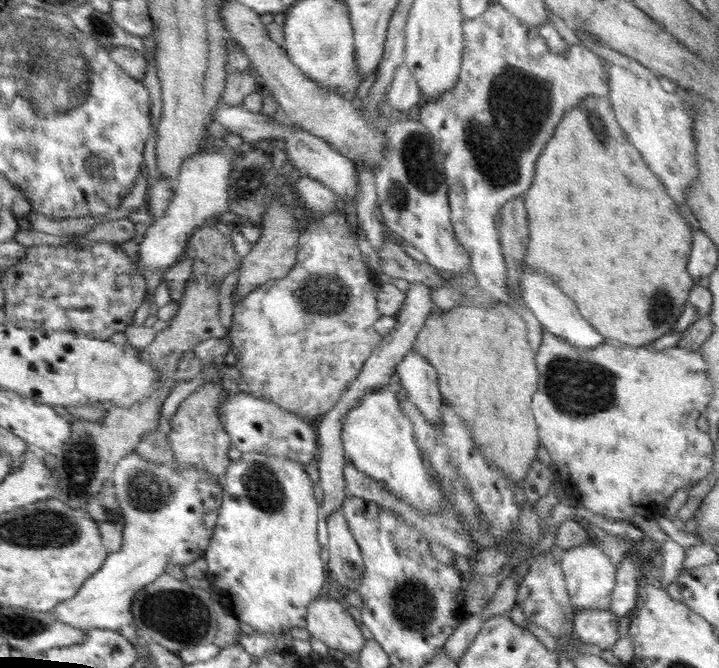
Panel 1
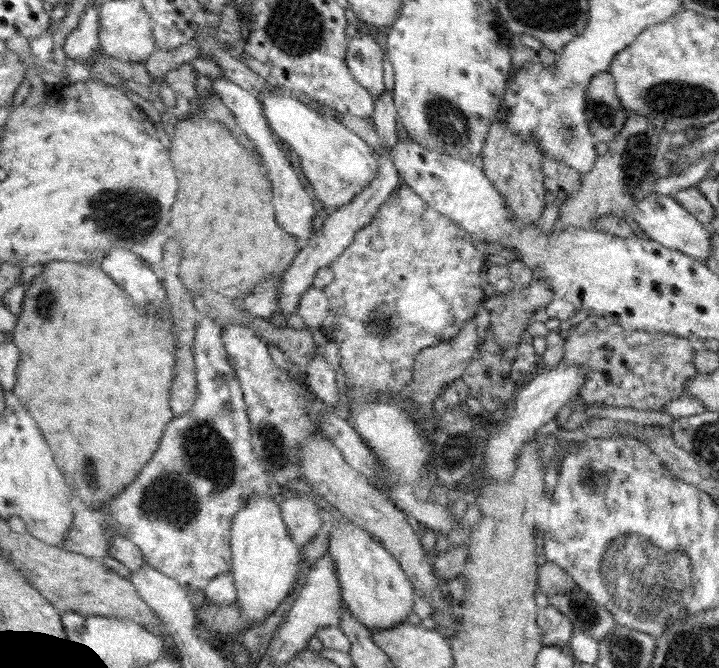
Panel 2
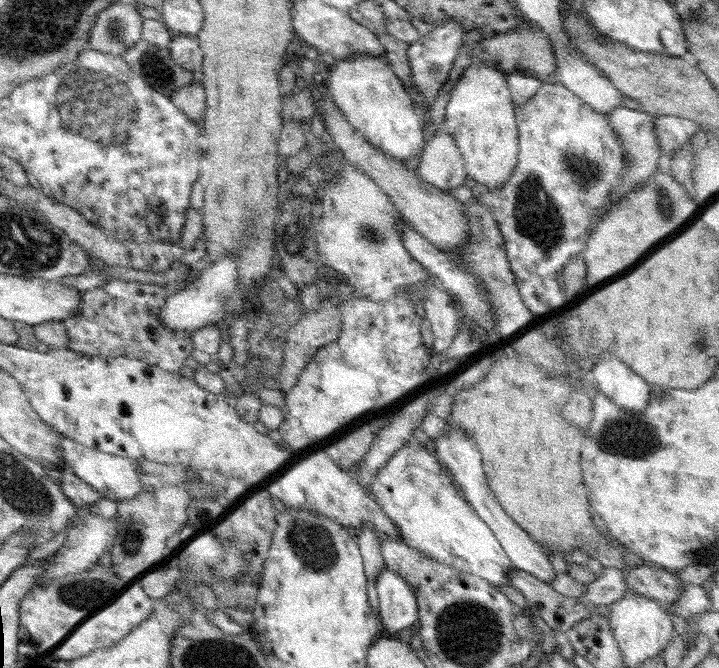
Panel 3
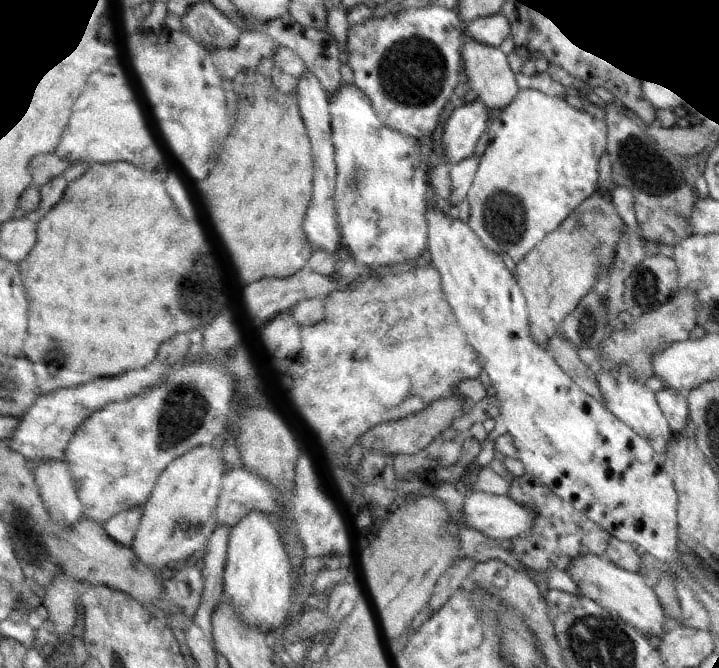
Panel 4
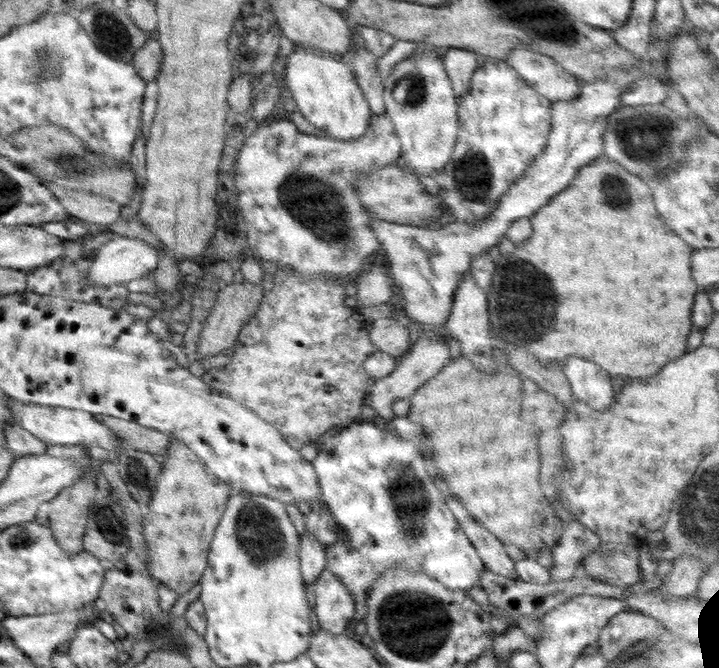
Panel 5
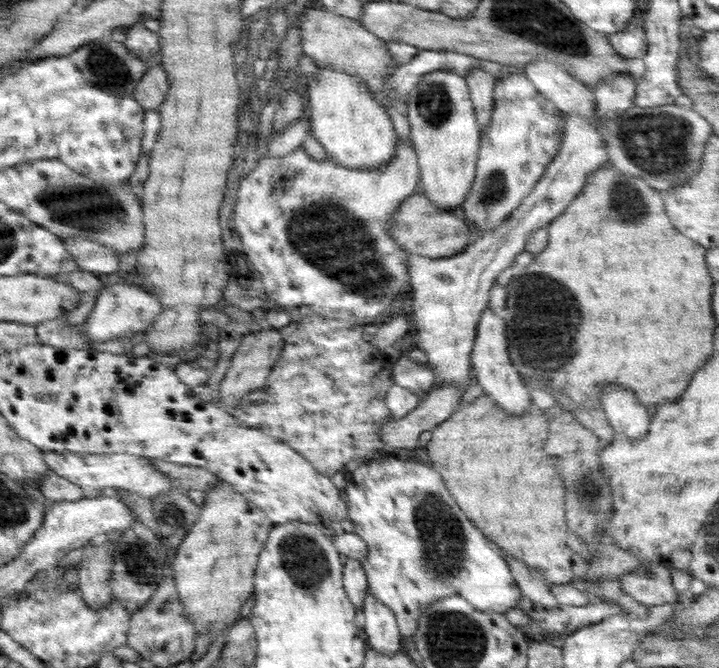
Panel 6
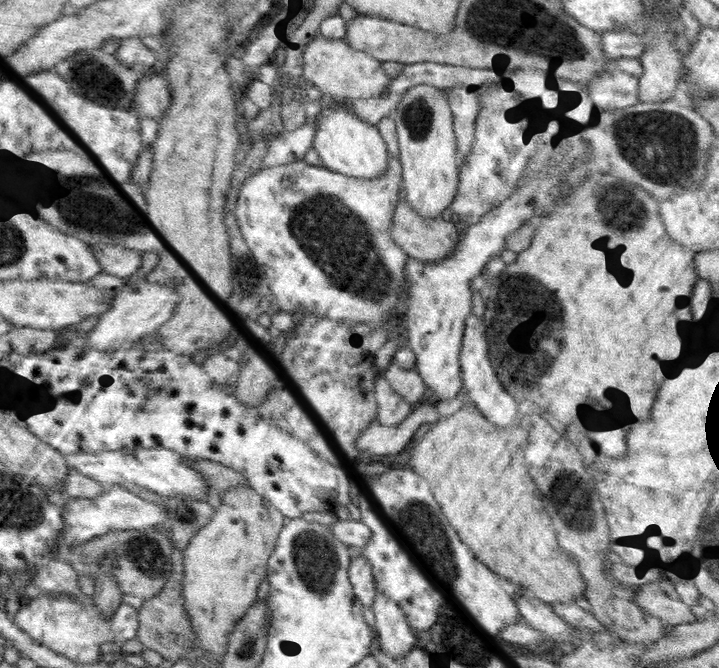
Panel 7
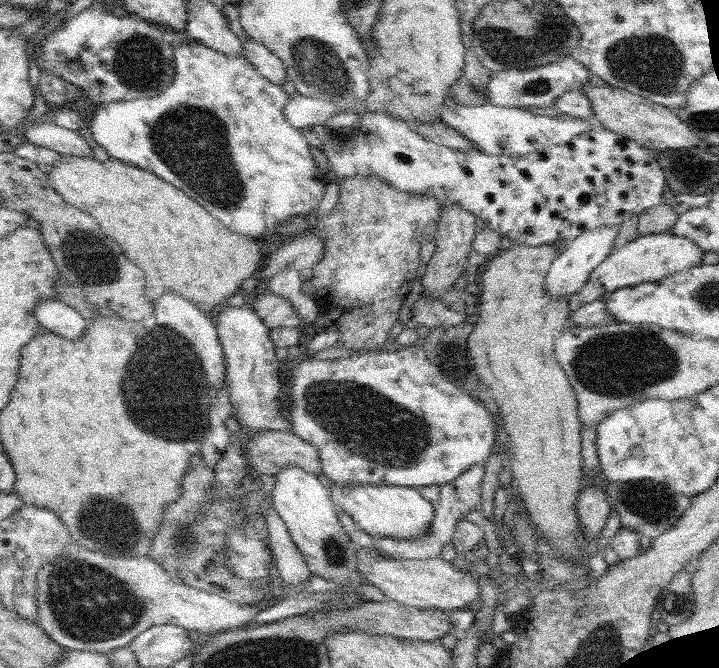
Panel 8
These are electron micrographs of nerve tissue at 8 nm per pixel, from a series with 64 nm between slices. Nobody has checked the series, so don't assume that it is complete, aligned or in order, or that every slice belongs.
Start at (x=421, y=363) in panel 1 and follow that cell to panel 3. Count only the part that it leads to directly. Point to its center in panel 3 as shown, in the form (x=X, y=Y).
(x=456, y=452)

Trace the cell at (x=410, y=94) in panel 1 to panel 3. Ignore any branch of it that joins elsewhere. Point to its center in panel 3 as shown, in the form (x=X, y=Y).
(x=441, y=166)

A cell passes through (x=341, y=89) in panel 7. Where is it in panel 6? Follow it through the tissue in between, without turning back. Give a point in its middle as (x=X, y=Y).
(x=337, y=43)

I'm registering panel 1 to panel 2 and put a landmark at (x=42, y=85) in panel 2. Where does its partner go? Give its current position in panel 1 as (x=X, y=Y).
(x=669, y=515)

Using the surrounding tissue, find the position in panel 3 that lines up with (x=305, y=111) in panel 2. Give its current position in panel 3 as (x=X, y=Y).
(x=451, y=545)

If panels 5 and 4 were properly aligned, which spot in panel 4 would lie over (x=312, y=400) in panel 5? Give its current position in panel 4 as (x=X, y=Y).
(x=398, y=305)

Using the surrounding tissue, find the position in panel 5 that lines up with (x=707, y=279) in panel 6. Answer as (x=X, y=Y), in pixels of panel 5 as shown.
(x=693, y=278)

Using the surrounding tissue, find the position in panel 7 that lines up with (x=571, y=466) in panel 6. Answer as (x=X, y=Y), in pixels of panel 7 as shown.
(x=552, y=475)

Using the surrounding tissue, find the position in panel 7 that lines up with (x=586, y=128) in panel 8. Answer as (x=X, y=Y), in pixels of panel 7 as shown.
(x=82, y=458)

